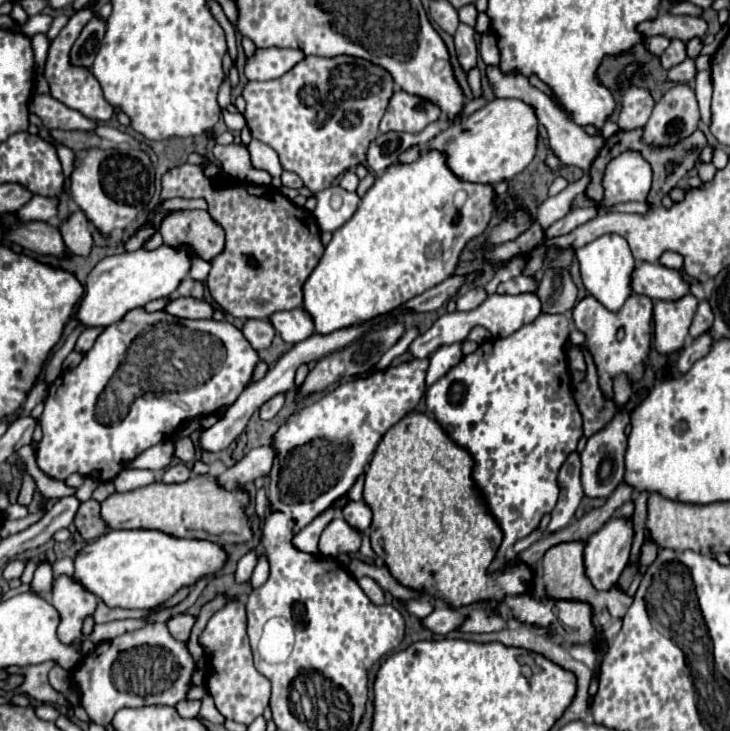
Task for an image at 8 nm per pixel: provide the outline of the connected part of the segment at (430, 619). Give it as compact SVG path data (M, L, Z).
M437 608L429 616L421 618L421 626L435 632L435 634L447 634L451 630L457 630L461 624L461 614L451 608Z

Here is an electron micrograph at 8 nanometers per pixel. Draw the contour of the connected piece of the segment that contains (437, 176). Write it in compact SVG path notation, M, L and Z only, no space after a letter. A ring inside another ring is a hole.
M429 150L411 164L391 164L375 178L375 184L361 198L361 206L351 220L333 232L323 258L307 278L307 284L303 284L303 308L313 316L315 332L329 334L339 328L371 320L379 314L387 314L409 298L423 294L427 288L449 278L467 244L485 232L495 212L495 198L493 184L461 180L447 166L447 154L439 150ZM461 192L465 192L463 200L459 200Z

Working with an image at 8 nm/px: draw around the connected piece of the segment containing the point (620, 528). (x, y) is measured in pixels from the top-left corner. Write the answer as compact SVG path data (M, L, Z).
M613 516L611 520L605 522L605 526L601 530L597 530L595 534L591 534L587 538L585 568L587 568L587 576L589 576L591 584L597 590L609 590L617 582L619 574L623 572L623 568L629 562L631 544L633 544L633 518L623 518L623 516Z

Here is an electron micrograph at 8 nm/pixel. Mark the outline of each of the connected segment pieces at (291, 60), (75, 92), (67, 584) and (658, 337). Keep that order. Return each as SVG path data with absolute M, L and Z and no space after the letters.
M257 48L251 58L245 62L245 76L249 80L271 80L283 76L287 70L291 70L299 60L303 58L303 52L289 50L289 48Z
M79 10L77 14L73 14L69 18L69 22L65 24L65 28L59 32L59 36L51 42L51 48L49 48L49 56L47 56L47 64L45 64L45 78L51 86L51 96L57 98L59 102L63 102L65 106L81 112L85 118L91 118L91 120L109 120L113 114L115 114L115 108L105 100L103 92L101 92L101 86L99 82L95 80L95 76L83 68L83 66L73 66L71 60L69 60L69 50L71 46L75 44L81 28L87 24L87 20L91 20L93 12L91 10Z
M55 576L51 588L51 604L61 614L61 624L57 628L59 640L65 644L75 644L83 636L83 620L85 616L95 612L97 596L83 588L73 576Z
M685 294L679 300L659 300L655 304L655 348L661 354L671 354L683 348L693 314L697 308L697 298Z

